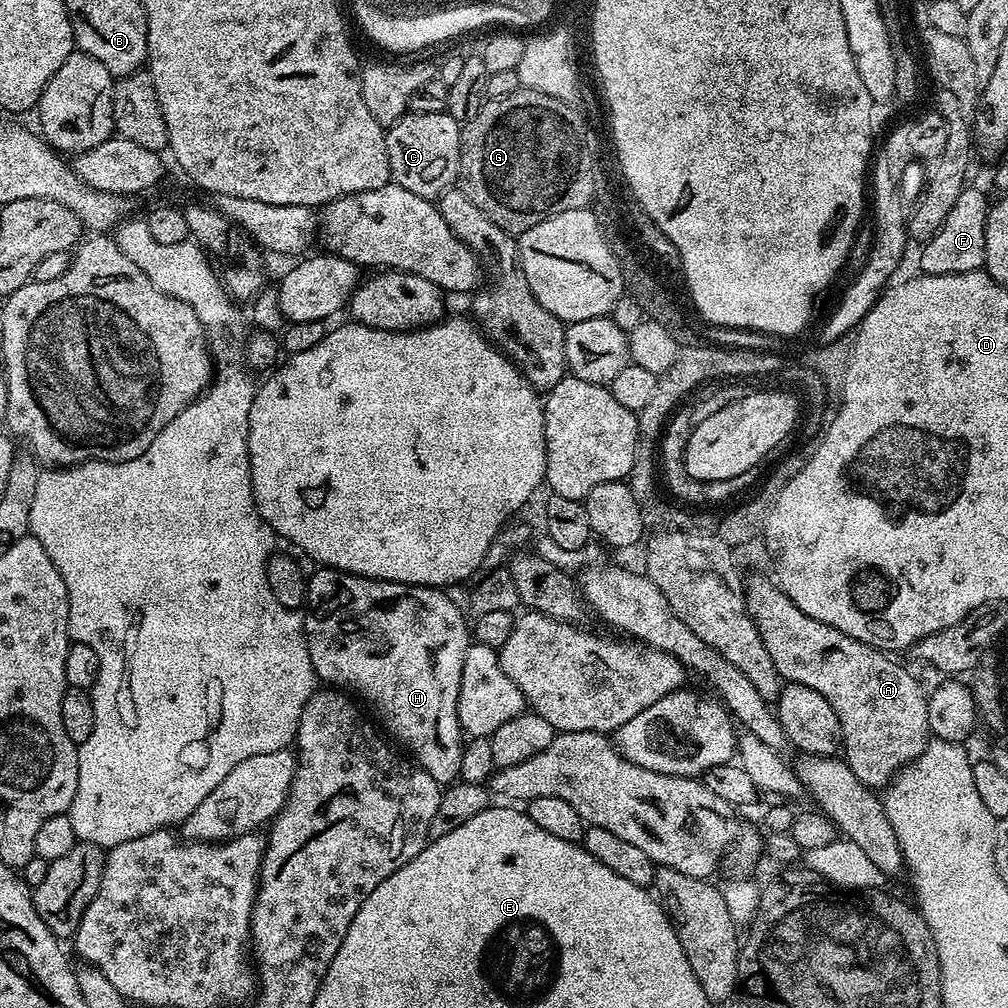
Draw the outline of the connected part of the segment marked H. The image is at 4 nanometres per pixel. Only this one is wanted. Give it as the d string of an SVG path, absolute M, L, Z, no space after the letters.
M323 566L317 567L315 570L316 573L311 573L308 576L308 599L303 617L304 637L308 643L310 662L316 671L317 681L337 690L343 690L353 697L361 696L380 715L380 720L384 723L385 728L383 731L397 745L404 744L403 751L421 768L424 768L426 774L430 774L430 778L434 778L434 782L438 782L441 786L457 783L462 766L462 750L466 743L466 733L460 727L460 719L458 718L458 690L462 684L462 662L466 662L470 643L469 621L467 619L464 621L459 606L447 596L449 593L438 588L423 588L421 584L399 584L389 580L371 580L365 576L355 576L349 572L339 572L336 568Z

